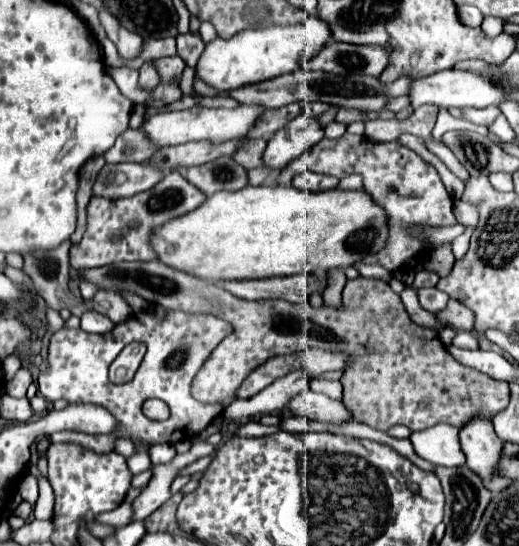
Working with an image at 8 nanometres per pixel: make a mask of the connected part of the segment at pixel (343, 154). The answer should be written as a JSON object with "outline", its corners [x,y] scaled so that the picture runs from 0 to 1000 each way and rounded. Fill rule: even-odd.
{"outline":[[[663,244],[651,255],[620,255],[613,266],[597,273],[597,288],[590,291],[590,306],[605,317],[640,321],[647,328],[663,328],[678,317],[697,321],[701,350],[728,372],[744,390],[748,408],[748,441],[713,471],[701,471],[705,482],[728,482],[751,500],[763,500],[767,493],[782,489],[790,474],[817,467],[817,445],[805,438],[790,438],[778,419],[786,412],[875,412],[879,397],[871,390],[875,368],[867,353],[859,350],[844,313],[813,295],[809,284],[802,284],[794,273],[778,269],[771,258],[748,258],[728,262],[713,258],[701,247],[678,247]]]}

